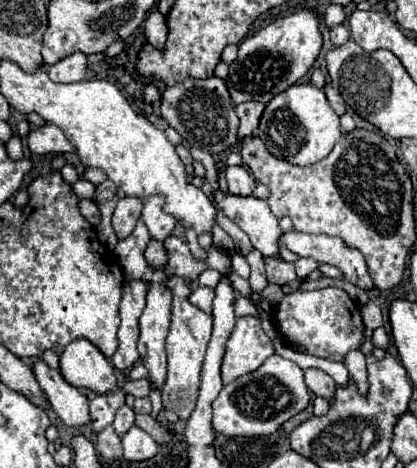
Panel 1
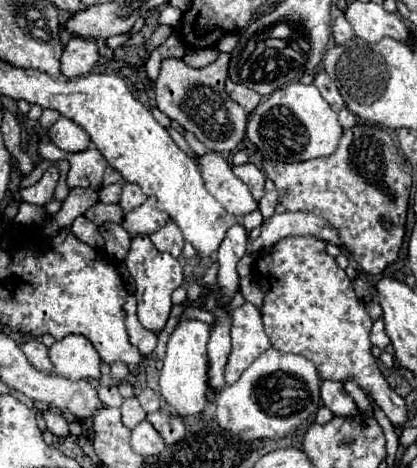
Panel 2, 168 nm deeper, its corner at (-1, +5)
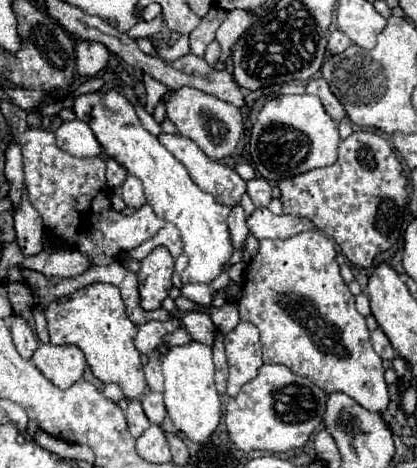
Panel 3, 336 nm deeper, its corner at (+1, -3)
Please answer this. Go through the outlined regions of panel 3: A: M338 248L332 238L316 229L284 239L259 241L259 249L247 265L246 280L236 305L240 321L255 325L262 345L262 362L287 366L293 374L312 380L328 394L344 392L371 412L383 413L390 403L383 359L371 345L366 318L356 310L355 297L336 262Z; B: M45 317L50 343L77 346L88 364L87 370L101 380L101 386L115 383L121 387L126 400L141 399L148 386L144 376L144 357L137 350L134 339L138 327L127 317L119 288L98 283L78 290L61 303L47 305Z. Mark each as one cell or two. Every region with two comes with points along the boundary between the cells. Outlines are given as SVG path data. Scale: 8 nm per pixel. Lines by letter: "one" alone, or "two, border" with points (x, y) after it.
A: one
B: one

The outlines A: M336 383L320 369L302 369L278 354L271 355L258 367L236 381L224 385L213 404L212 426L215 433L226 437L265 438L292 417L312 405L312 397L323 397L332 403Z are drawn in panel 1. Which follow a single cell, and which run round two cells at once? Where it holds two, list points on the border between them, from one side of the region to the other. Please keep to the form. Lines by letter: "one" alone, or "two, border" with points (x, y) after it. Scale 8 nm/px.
A: two, border (303, 369), (305, 385), (312, 396)

